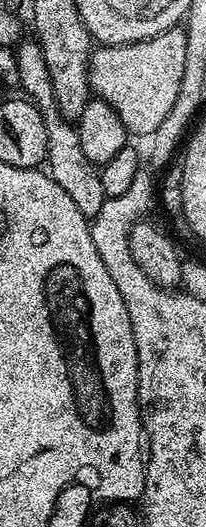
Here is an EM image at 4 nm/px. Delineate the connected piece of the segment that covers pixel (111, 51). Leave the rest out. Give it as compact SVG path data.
M180 26L133 44L97 47L88 59L88 87L116 111L129 134L151 137L178 97L186 65L186 48L187 34Z

